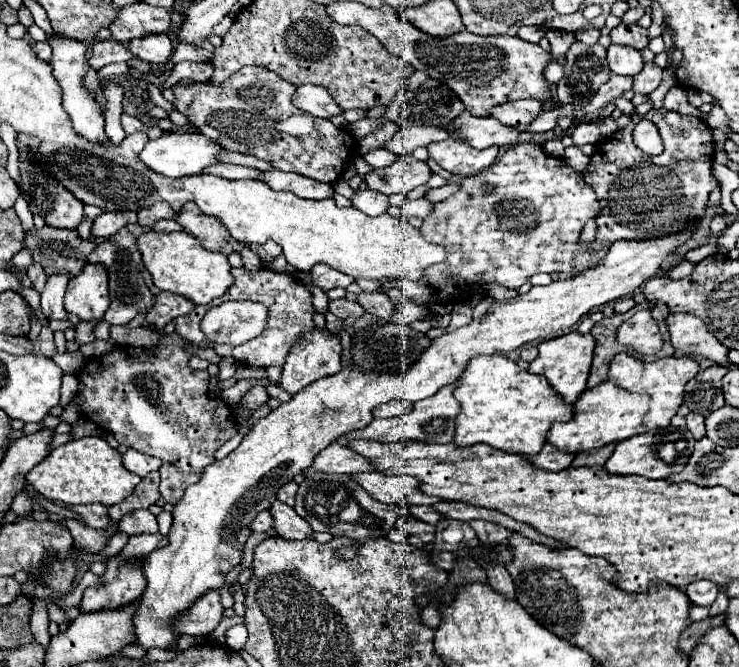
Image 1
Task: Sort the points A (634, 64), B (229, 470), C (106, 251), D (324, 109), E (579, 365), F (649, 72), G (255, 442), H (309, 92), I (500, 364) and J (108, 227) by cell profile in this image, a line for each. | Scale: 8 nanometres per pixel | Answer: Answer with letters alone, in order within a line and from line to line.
A
B G
C
D H
E
F
I
J

